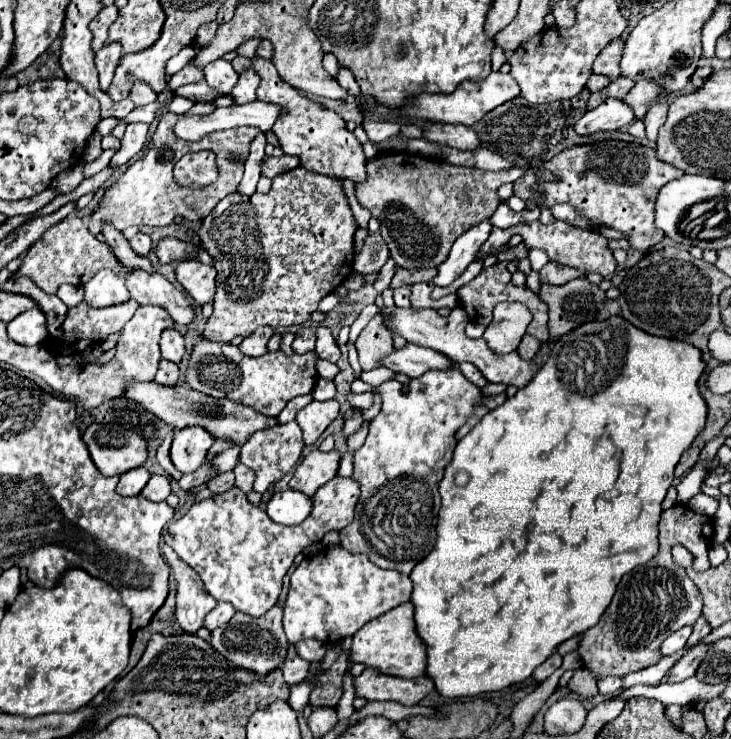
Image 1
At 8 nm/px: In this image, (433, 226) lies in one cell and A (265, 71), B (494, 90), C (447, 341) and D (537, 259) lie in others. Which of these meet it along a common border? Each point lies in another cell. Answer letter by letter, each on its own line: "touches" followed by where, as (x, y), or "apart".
A: touches (366, 174)
B: apart
C: apart
D: apart

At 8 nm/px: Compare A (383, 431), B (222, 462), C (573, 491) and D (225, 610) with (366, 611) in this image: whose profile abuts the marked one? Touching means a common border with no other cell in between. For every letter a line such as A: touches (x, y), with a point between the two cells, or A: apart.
A: touches (372, 561)
B: apart
C: touches (412, 587)
D: apart

